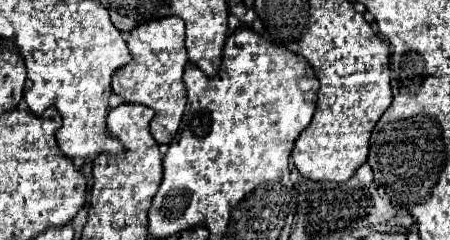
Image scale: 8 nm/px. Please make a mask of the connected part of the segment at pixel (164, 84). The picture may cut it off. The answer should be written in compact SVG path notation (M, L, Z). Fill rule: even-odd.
M162 17L140 23L128 33L128 47L132 61L114 71L112 91L128 103L140 103L154 109L156 115L152 119L150 131L162 147L168 147L180 127L180 119L186 107L186 87L182 81L182 73L188 63L184 47L184 21L180 17Z

